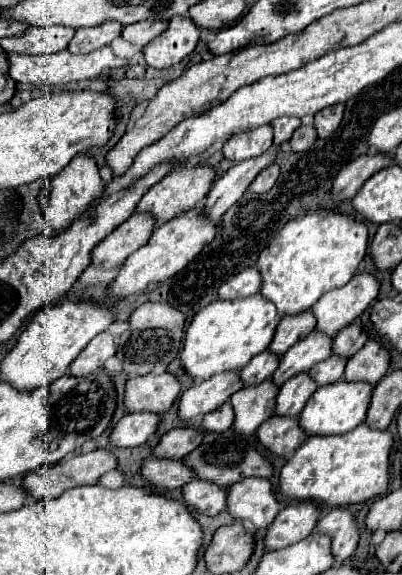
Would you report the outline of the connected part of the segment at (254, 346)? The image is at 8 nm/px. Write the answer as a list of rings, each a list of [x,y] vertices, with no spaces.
[[[262,294],[234,300],[216,300],[204,306],[190,322],[186,330],[186,342],[182,350],[182,366],[196,380],[202,382],[218,372],[240,370],[252,356],[264,352],[276,332],[282,316],[276,306]]]

